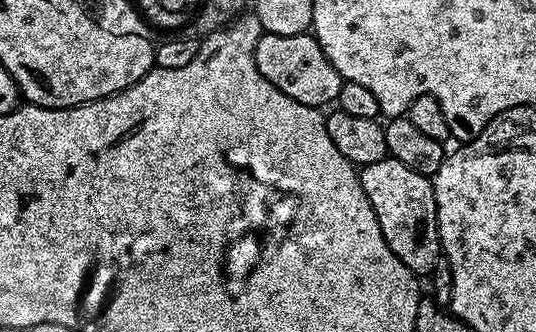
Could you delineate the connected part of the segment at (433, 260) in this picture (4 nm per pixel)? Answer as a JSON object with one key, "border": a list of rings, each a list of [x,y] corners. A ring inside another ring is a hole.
{"border":[[[390,156],[379,163],[360,166],[359,172],[361,186],[363,191],[367,191],[367,199],[371,199],[371,207],[375,207],[375,219],[379,219],[387,247],[391,247],[391,251],[399,255],[399,263],[406,265],[413,273],[432,274],[443,260],[432,180]]]}

